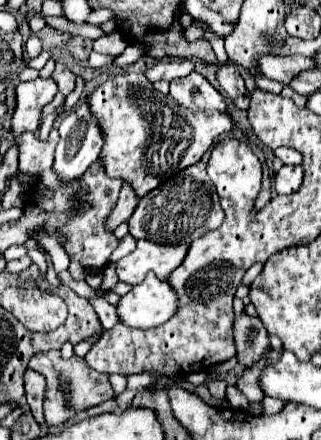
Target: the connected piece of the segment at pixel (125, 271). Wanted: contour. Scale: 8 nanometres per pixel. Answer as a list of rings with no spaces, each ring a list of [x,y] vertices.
[[[145,239],[137,241],[137,249],[117,261],[117,275],[121,281],[139,285],[149,271],[159,279],[167,279],[185,259],[189,243],[159,245]]]

